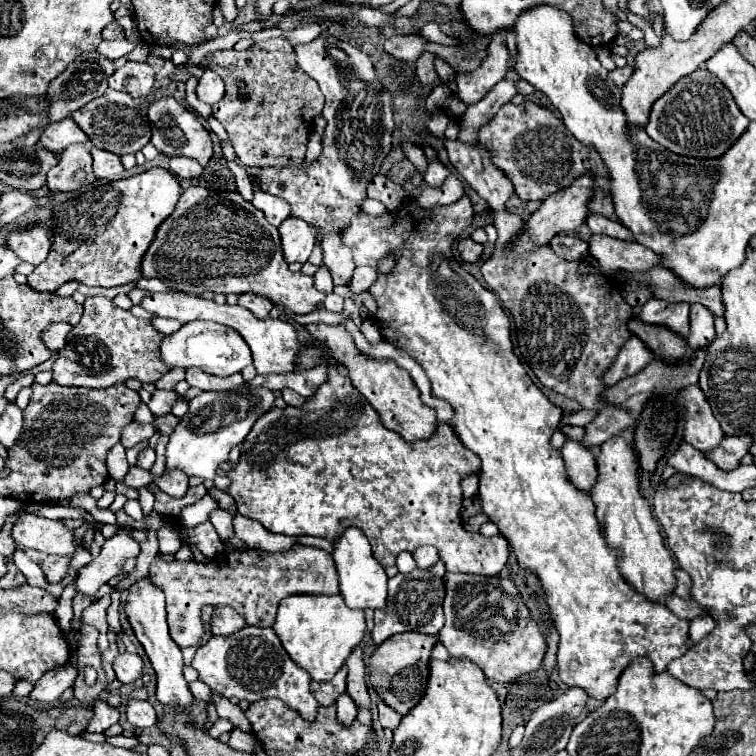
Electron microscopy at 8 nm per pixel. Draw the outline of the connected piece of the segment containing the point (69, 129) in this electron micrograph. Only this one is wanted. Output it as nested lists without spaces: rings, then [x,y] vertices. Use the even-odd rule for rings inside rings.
[[[63,119],[59,123],[53,123],[53,125],[47,125],[41,133],[41,145],[53,153],[61,153],[67,145],[73,145],[73,143],[87,143],[89,137],[87,133],[71,119]]]

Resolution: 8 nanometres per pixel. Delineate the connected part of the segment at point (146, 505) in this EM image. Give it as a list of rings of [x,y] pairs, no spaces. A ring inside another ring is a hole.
[[[146,486],[139,487],[137,491],[139,491],[139,503],[141,503],[142,510],[145,516],[148,516],[154,510],[155,497]]]

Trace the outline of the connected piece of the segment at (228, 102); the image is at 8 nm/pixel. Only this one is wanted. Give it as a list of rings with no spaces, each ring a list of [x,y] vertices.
[[[278,37],[255,43],[247,51],[215,51],[207,67],[217,71],[225,81],[225,95],[219,103],[213,105],[213,115],[223,123],[225,131],[229,133],[231,145],[239,161],[247,167],[289,167],[303,163],[307,153],[307,141],[313,131],[313,121],[317,115],[321,115],[325,99],[315,79],[311,79],[297,65],[295,51],[290,42],[286,38]]]

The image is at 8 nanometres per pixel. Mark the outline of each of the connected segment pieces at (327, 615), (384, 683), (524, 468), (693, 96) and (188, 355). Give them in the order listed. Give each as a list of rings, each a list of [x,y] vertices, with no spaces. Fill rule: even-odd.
[[[289,595],[279,603],[273,631],[277,633],[289,657],[301,669],[305,669],[313,681],[331,681],[335,677],[335,671],[339,671],[339,667],[345,663],[345,659],[351,655],[351,651],[361,643],[365,635],[365,613],[361,609],[347,607],[341,595]]]
[[[399,633],[381,643],[371,655],[369,663],[369,681],[377,695],[393,707],[399,715],[407,715],[423,697],[429,677],[429,659],[431,649],[437,643],[437,637],[423,633]]]
[[[467,195],[451,205],[435,207],[421,207],[415,201],[405,201],[397,211],[387,211],[377,217],[357,213],[341,233],[341,239],[353,249],[355,265],[377,267],[379,259],[393,255],[393,271],[379,271],[377,281],[369,289],[377,303],[377,311],[371,319],[385,341],[409,353],[425,369],[433,395],[449,401],[455,411],[453,429],[461,443],[481,459],[481,509],[499,525],[499,531],[511,543],[519,565],[535,571],[541,579],[559,631],[557,667],[561,681],[569,687],[585,689],[595,699],[607,699],[617,689],[625,667],[637,657],[651,659],[655,673],[663,673],[671,659],[685,655],[691,647],[687,637],[689,621],[675,617],[665,605],[649,603],[625,583],[617,569],[615,551],[605,545],[601,535],[591,497],[567,483],[567,475],[563,475],[563,459],[559,451],[549,445],[563,411],[543,395],[515,357],[509,339],[509,317],[501,309],[497,297],[453,257],[453,241],[471,225],[471,221],[473,207]]]
[[[697,69],[695,73],[687,75],[687,79],[679,81],[669,95],[655,101],[645,131],[653,141],[677,155],[707,159],[723,155],[723,151],[735,143],[747,125],[749,119],[739,111],[731,93],[707,69]]]
[[[195,321],[195,323],[183,325],[179,331],[171,333],[171,335],[163,337],[161,361],[167,367],[183,367],[183,369],[197,367],[211,375],[227,377],[227,375],[239,373],[241,369],[251,365],[253,357],[251,357],[247,343],[243,341],[243,337],[237,331],[229,329],[227,325],[219,325],[215,321]]]

